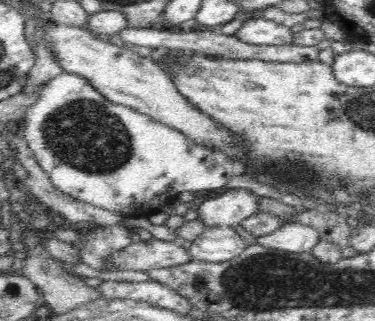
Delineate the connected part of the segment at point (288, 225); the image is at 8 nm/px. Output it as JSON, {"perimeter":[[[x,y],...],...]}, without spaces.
{"perimeter":[[[286,222],[278,230],[256,237],[253,242],[246,240],[246,246],[259,244],[289,253],[310,253],[319,242],[318,229],[300,223]]]}

